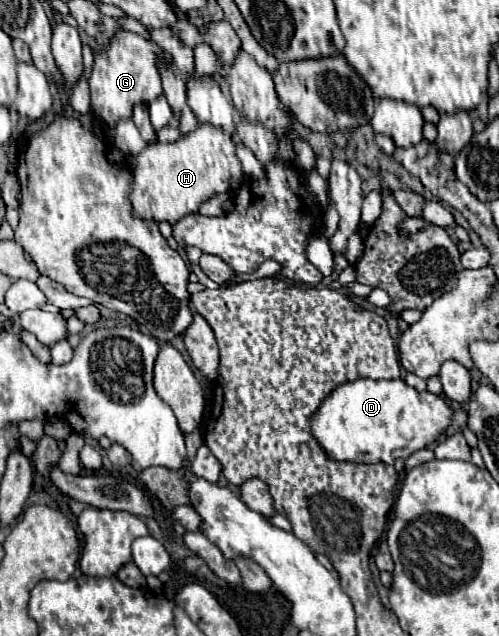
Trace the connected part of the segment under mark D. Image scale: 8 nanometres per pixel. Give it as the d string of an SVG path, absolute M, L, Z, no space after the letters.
M347 381L333 389L311 417L311 433L333 461L351 463L389 463L407 459L419 449L429 447L449 427L453 411L429 391L415 391L405 381Z

